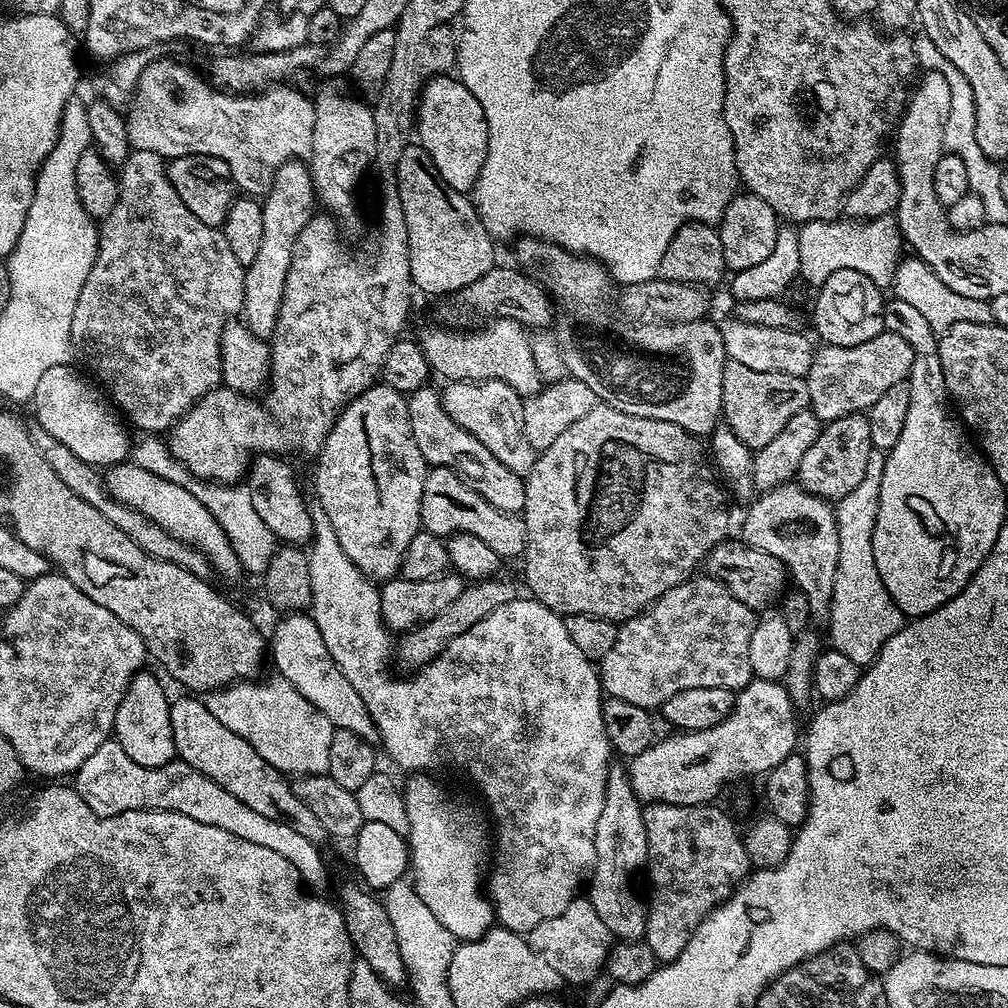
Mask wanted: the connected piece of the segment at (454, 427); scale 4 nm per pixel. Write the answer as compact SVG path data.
M425 386L414 390L407 397L407 401L410 430L414 434L414 442L418 442L418 450L422 450L422 458L429 466L448 468L452 472L456 472L467 482L470 490L482 494L482 498L486 498L486 502L490 502L490 506L503 512L523 513L526 506L525 477L514 474L509 468L502 466L502 462L498 462L498 458L494 458L494 454L490 454L490 450L486 450L486 446L482 446L482 442L478 442L478 438L474 434L470 434L470 430L458 426L458 422L454 422L454 418L450 418L450 414L444 409L444 401L439 391L435 392L432 386Z

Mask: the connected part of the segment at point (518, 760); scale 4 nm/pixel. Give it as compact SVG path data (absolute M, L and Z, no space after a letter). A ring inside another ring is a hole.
M319 506L312 508L312 539L307 549L308 561L310 562L310 586L312 587L312 607L310 615L318 626L322 638L326 642L326 650L330 650L330 658L338 662L338 670L346 674L346 682L358 690L362 702L366 702L366 710L370 710L370 718L376 727L379 743L384 743L384 752L407 774L437 774L443 768L457 768L465 772L476 783L476 788L488 799L488 808L496 819L494 824L494 864L496 860L496 873L491 873L486 884L486 892L494 905L494 916L499 927L508 928L511 932L527 934L538 926L538 922L546 922L546 918L555 918L562 914L566 906L570 906L572 900L581 895L580 887L589 883L592 872L596 869L596 831L598 830L598 818L602 815L602 802L606 798L606 782L608 770L614 760L612 744L608 741L608 735L602 722L602 685L597 665L570 642L570 634L566 634L564 617L559 612L551 612L544 604L539 604L535 598L517 598L514 602L508 602L498 606L493 613L488 614L486 622L496 622L496 614L500 612L500 660L478 660L474 654L468 654L464 650L470 640L478 642L478 636L474 638L474 630L478 623L466 630L465 634L454 639L443 655L432 660L428 667L415 673L408 680L392 680L388 673L388 660L394 656L394 636L389 628L384 625L382 610L380 609L380 588L346 558L346 550L342 550L342 542L338 542L338 534L334 534L334 526L330 526L330 518L326 518L326 510Z

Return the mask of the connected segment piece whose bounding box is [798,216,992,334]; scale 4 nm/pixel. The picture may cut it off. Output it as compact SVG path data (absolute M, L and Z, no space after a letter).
M880 217L864 223L842 221L815 220L799 227L798 256L802 280L818 288L835 271L850 269L865 274L875 285L886 290L894 278L893 295L915 307L938 334L943 334L955 322L991 323L988 301L954 294L941 280L936 279L933 271L919 257L909 256L899 264L894 274L893 269L901 250L904 250L904 243L899 224L893 217Z

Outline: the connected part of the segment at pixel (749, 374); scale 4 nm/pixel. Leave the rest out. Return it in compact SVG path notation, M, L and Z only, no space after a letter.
M728 360L722 374L722 420L727 428L753 450L766 446L794 418L809 407L808 386L799 376L750 370L742 362Z

